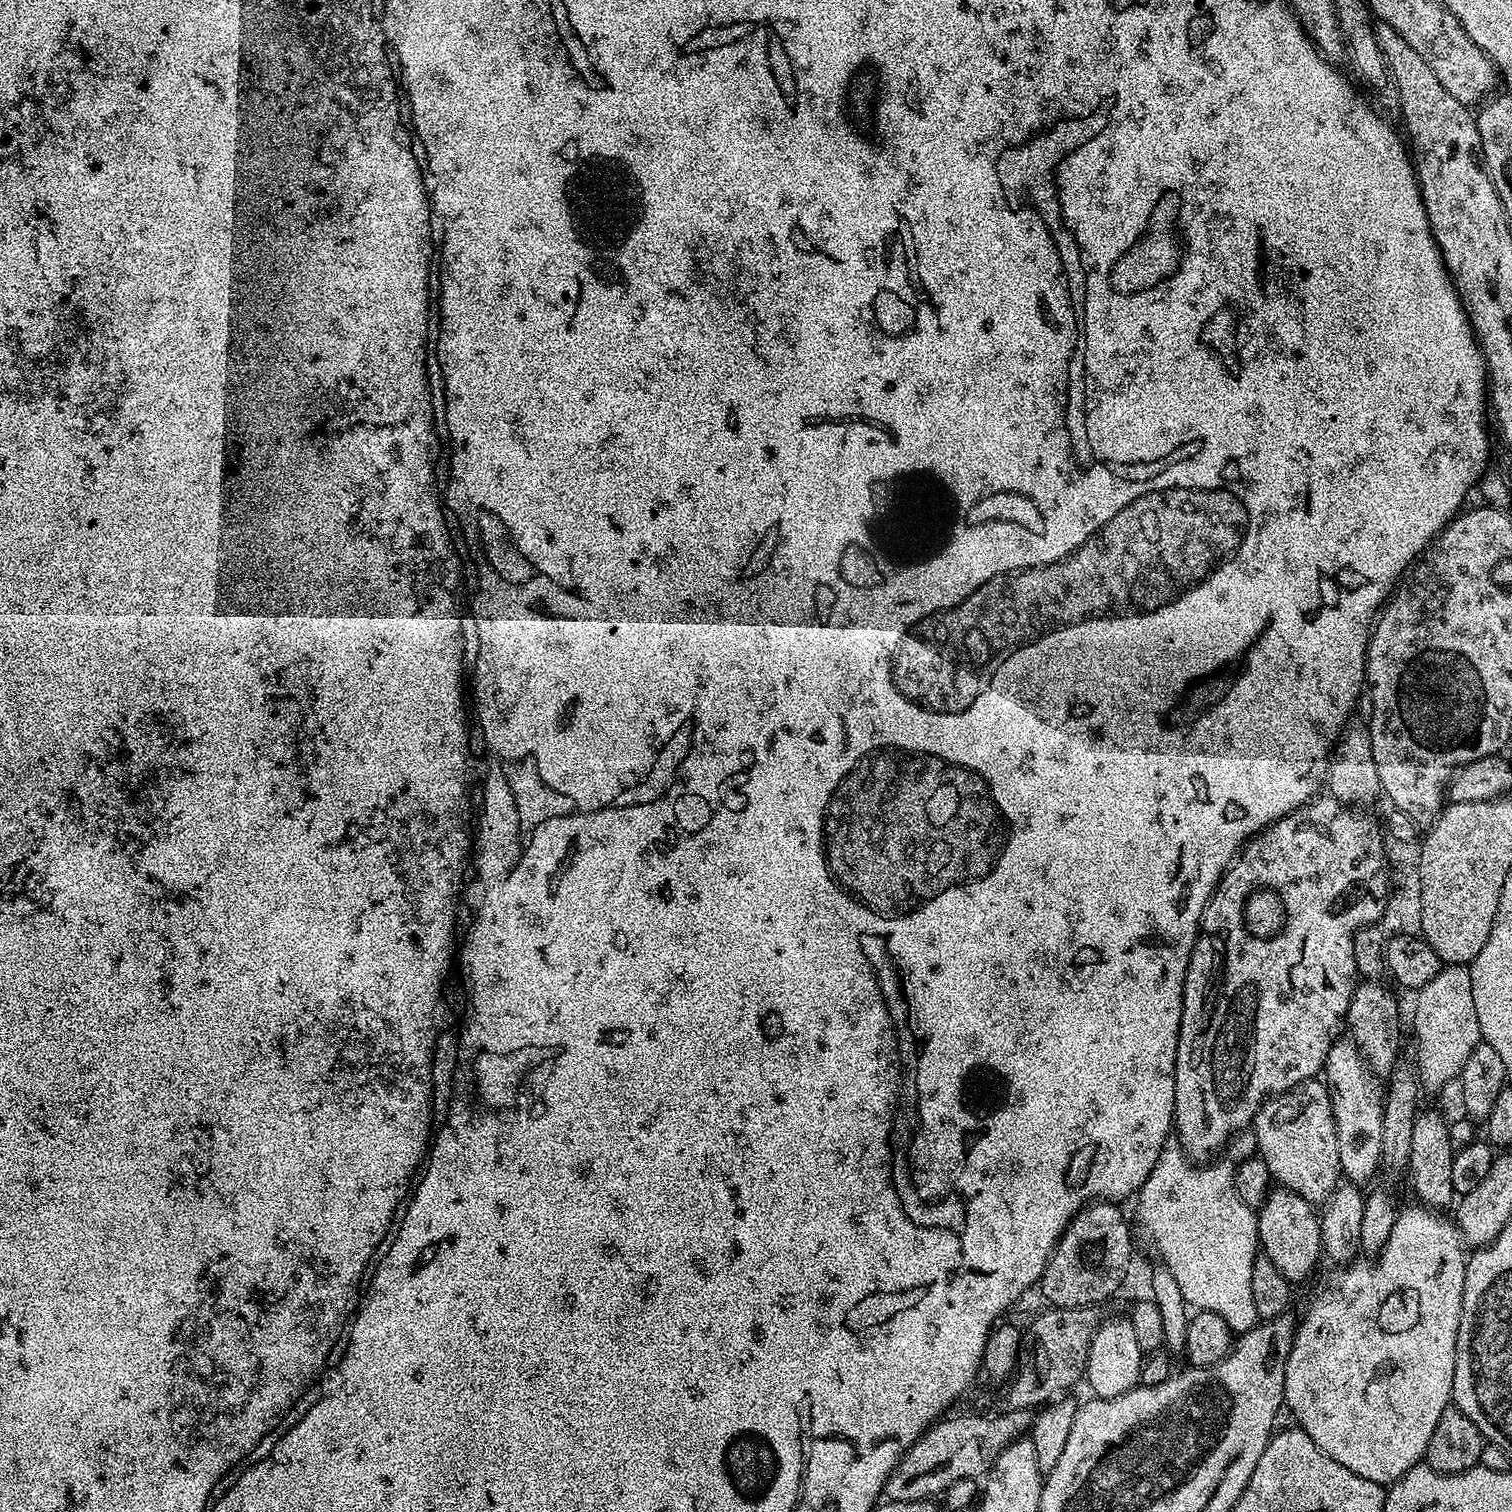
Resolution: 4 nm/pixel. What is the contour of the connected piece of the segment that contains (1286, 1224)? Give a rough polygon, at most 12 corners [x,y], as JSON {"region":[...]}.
{"region":[[1273,1187],[1258,1209],[1258,1244],[1288,1281],[1322,1260],[1310,1201]]}

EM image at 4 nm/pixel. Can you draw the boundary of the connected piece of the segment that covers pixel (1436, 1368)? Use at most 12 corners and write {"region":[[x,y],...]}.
{"region":[[1401,1207],[1315,1277],[1284,1402],[1391,1486],[1452,1404],[1466,1245]]}

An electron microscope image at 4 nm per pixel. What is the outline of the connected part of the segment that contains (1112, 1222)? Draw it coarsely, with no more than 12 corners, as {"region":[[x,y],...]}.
{"region":[[1109,1201],[1069,1220],[1038,1282],[1051,1307],[1119,1288],[1130,1228]]}

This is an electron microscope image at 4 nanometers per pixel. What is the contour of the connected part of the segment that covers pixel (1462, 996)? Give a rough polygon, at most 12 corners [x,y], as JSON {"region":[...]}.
{"region":[[1465,965],[1415,995],[1414,1063],[1425,1091],[1459,1077],[1481,1041]]}

